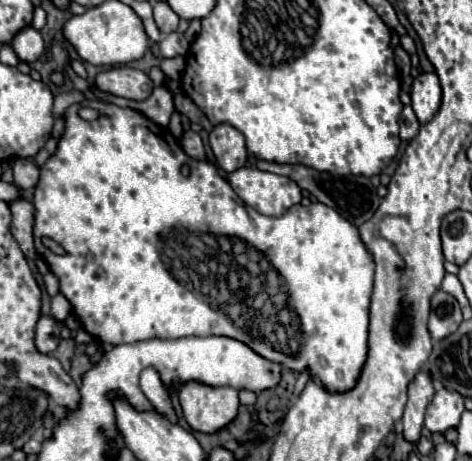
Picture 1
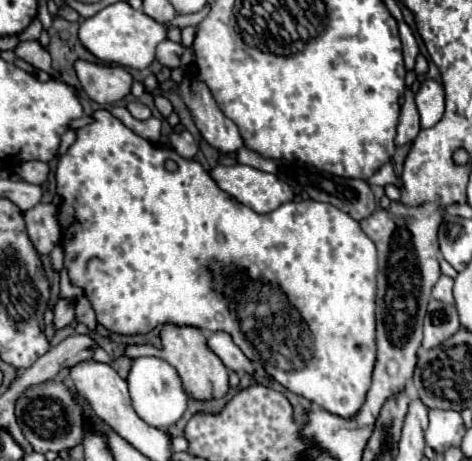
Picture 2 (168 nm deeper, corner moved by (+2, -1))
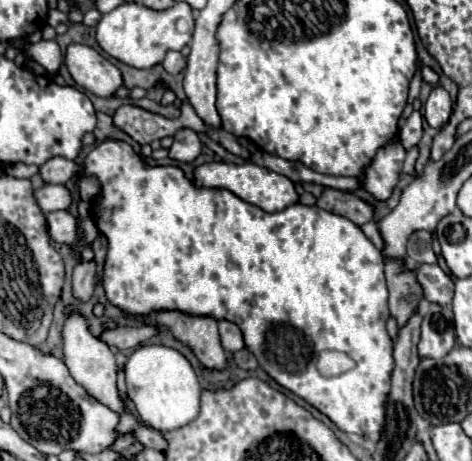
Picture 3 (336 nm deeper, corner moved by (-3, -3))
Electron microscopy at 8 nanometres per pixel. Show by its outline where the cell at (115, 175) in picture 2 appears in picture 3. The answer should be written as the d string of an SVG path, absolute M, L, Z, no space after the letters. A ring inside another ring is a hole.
M106 138L104 142L96 144L86 160L84 160L84 170L82 176L94 176L100 182L100 192L92 202L90 218L94 220L98 232L106 236L108 240L108 250L104 258L104 292L106 298L112 306L120 308L126 314L142 316L150 312L160 312L162 308L178 308L178 312L194 312L194 316L214 316L214 320L230 320L238 324L238 328L244 334L244 344L246 348L256 356L260 368L272 376L280 386L286 390L294 392L296 396L304 398L308 404L318 408L322 414L326 414L342 432L348 434L358 434L362 438L368 438L376 442L380 438L380 430L384 426L384 402L390 392L390 372L394 368L394 358L392 358L392 340L386 332L386 320L390 318L388 312L388 290L386 290L386 280L384 280L384 258L382 252L366 240L366 234L360 230L360 226L350 224L344 216L334 216L334 212L326 212L318 206L304 206L304 204L292 204L284 208L282 212L264 212L232 192L224 190L224 198L218 198L216 188L198 188L194 180L186 178L184 170L178 166L152 166L146 168L144 160L134 152L134 148L128 142L122 140L112 140ZM322 350L336 350L348 354L354 362L356 368L350 372L344 372L340 376L322 376L316 368L316 354Z

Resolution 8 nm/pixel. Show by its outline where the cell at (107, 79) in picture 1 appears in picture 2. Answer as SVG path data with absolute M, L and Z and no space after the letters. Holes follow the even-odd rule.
M75 60L73 64L81 88L87 92L91 100L97 104L113 104L123 100L131 90L131 74L121 66L95 64L87 60Z

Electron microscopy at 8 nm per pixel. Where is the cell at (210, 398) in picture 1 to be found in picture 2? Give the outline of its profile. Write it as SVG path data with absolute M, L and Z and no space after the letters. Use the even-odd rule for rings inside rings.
M163 324L161 328L161 356L177 368L181 374L185 390L195 396L197 400L211 400L221 398L229 390L229 370L223 366L221 358L209 350L207 336L195 328L195 326L175 326L175 324Z

